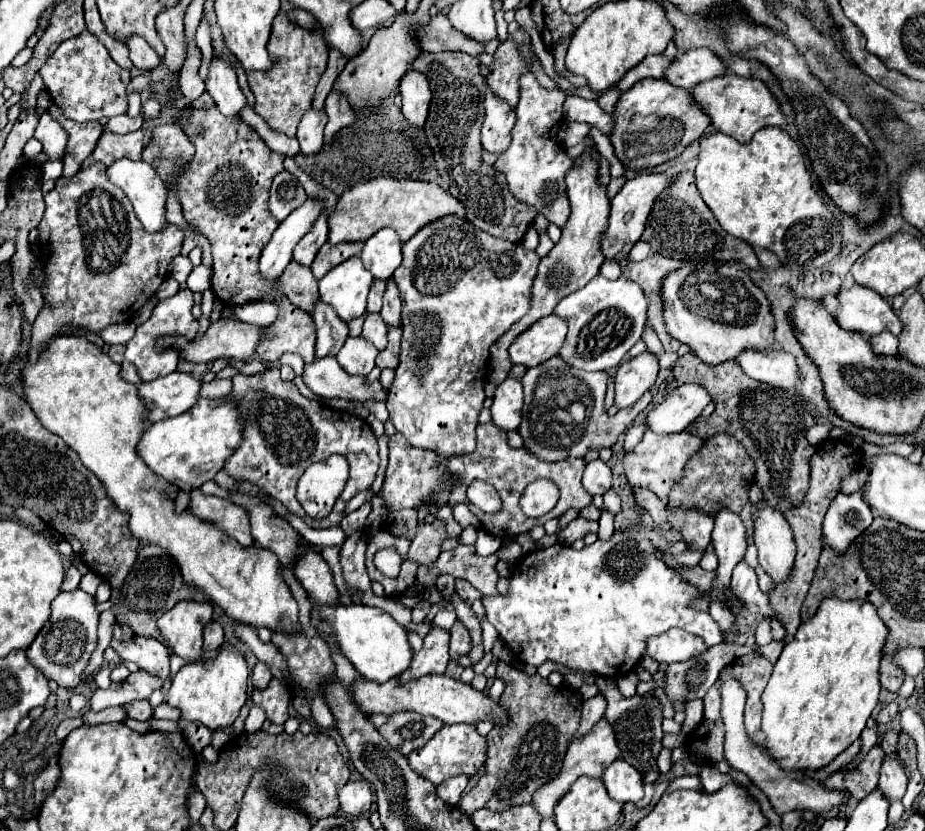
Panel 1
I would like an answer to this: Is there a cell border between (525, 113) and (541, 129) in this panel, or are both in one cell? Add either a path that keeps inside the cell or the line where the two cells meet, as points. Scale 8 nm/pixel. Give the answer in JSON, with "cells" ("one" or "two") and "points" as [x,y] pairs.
{"cells":"one","points":[[541,116]]}

